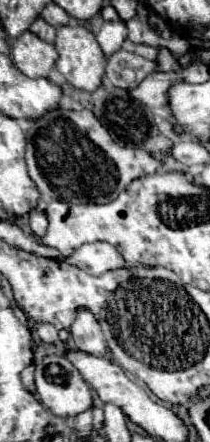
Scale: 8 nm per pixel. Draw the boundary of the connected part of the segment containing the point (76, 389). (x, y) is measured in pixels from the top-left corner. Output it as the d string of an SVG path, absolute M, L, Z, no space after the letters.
M44 356L36 362L36 392L56 416L76 416L92 406L92 392L78 370L62 356Z

